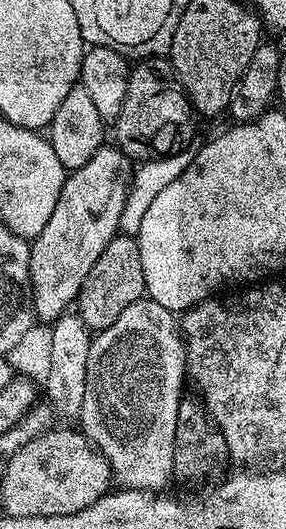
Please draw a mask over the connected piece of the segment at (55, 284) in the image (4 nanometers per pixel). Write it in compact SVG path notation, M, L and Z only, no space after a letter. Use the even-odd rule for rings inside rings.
M103 144L83 164L83 168L72 171L66 177L63 188L59 192L59 204L55 204L55 212L51 212L51 220L39 232L37 238L32 239L29 248L29 275L33 285L33 312L38 319L41 318L46 324L52 323L61 317L76 303L77 293L95 260L107 248L107 244L117 237L121 226L120 217L123 215L125 197L127 191L127 176L125 169L131 166L130 159L116 145Z

